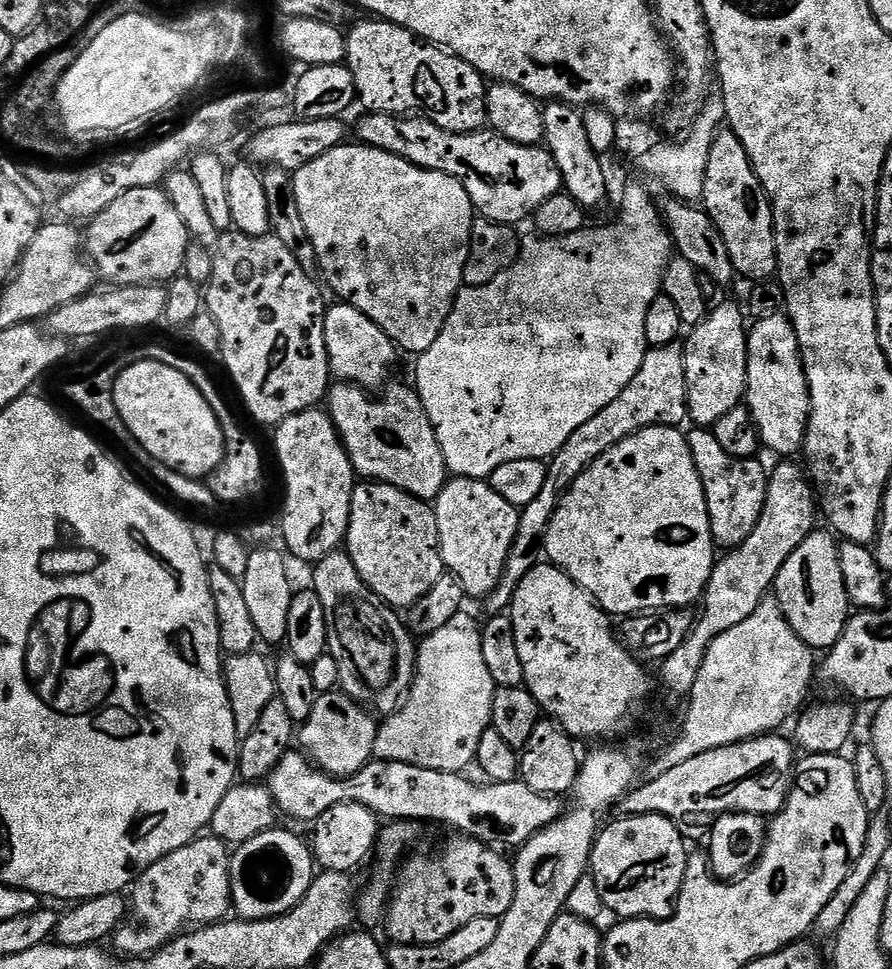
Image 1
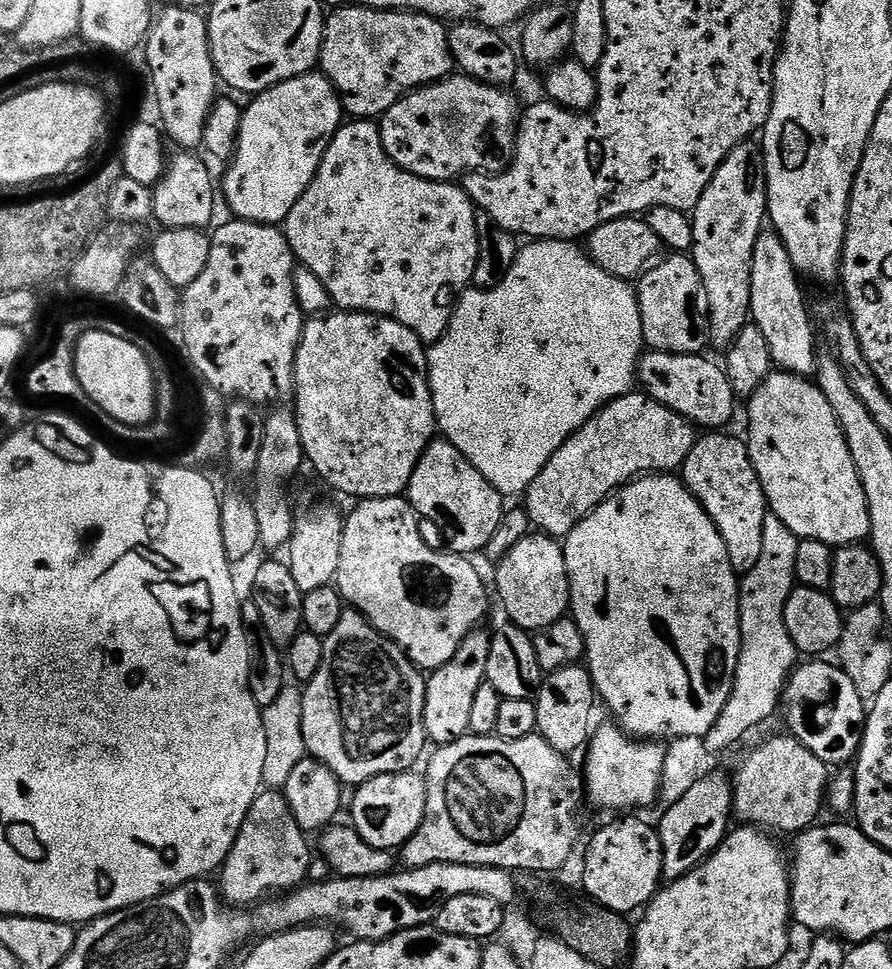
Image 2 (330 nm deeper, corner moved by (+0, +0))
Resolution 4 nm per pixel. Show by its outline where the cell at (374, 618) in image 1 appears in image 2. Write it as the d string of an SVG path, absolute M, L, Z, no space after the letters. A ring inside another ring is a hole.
M345 610L342 618L338 618L338 626L334 626L334 630L330 630L330 634L323 637L323 642L322 666L318 666L318 674L314 674L314 678L307 681L306 687L303 689L302 734L306 738L307 755L318 763L326 765L338 777L341 785L344 786L349 786L348 784L359 786L375 776L407 772L415 769L417 767L416 763L420 760L420 755L424 752L424 744L426 745L426 737L424 735L424 707L426 706L425 673L410 662L408 655L393 640L383 636L362 613L355 610Z

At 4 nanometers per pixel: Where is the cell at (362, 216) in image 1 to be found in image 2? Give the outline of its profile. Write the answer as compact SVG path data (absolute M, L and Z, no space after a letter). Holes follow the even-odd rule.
M356 118L351 122L341 123L340 129L336 131L336 137L330 142L330 146L314 174L314 182L310 182L306 194L302 194L302 198L298 198L298 202L294 202L290 214L283 222L282 231L284 237L290 242L297 261L314 274L318 274L318 279L322 282L322 286L326 286L333 305L337 309L349 312L367 312L370 316L385 316L391 320L397 320L402 322L402 326L414 330L414 334L418 334L418 338L424 345L431 346L438 338L442 338L442 334L448 328L457 300L468 291L472 284L474 266L478 262L477 211L476 205L472 203L472 199L463 187L452 182L418 178L414 174L402 170L388 157L382 146L379 123L368 118Z

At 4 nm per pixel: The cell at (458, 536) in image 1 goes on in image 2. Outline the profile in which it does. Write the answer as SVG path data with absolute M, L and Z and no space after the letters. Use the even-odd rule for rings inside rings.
M443 438L433 439L422 454L408 483L406 499L415 508L417 516L427 523L429 520L444 535L448 543L445 545L457 554L483 553L506 511L505 497L494 490L470 462L466 462L449 440Z

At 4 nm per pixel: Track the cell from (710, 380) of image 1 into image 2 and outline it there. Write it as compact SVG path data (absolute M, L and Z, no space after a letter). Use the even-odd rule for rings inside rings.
M752 143L739 144L726 157L710 186L706 186L698 206L690 213L690 255L704 280L708 299L708 339L713 349L727 349L750 320L750 262L768 214L764 153L759 143Z

